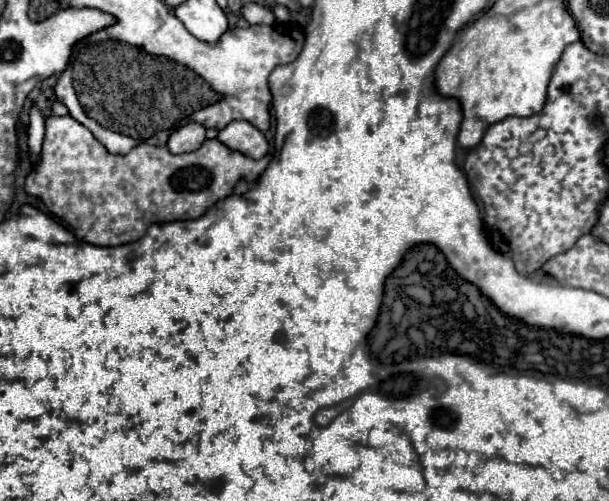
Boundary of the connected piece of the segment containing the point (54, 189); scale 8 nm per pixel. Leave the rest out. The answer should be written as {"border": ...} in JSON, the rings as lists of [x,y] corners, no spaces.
{"border":[[[54,115],[46,119],[42,159],[26,177],[26,191],[34,197],[40,197],[50,213],[64,219],[80,241],[100,247],[114,247],[138,241],[140,237],[146,235],[152,223],[196,219],[204,215],[208,207],[212,207],[220,199],[226,199],[240,179],[256,183],[258,177],[268,167],[270,159],[272,155],[252,159],[240,151],[224,147],[224,143],[220,143],[218,139],[206,139],[200,149],[180,155],[170,153],[166,145],[146,145],[146,143],[134,147],[128,155],[112,155],[76,119],[72,119],[70,115],[66,117]]]}

